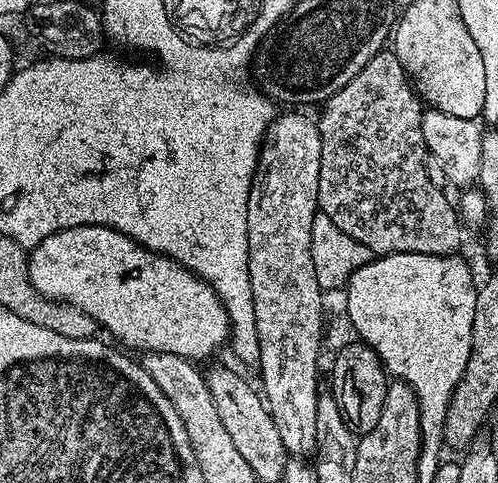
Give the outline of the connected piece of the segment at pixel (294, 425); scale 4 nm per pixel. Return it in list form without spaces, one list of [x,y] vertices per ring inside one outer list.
[[[303,112],[280,113],[271,123],[263,144],[259,147],[259,163],[255,165],[253,184],[249,192],[247,205],[247,271],[249,284],[253,288],[253,312],[257,316],[257,340],[261,344],[257,369],[263,377],[261,393],[263,401],[267,403],[267,410],[273,416],[273,424],[277,424],[277,432],[281,435],[281,444],[285,444],[288,455],[295,460],[307,460],[315,453],[317,444],[317,400],[321,390],[319,384],[319,349],[323,346],[323,298],[325,292],[317,284],[317,272],[313,272],[313,220],[320,213],[319,209],[319,177],[321,176],[321,136],[319,123],[314,117],[306,118]]]

